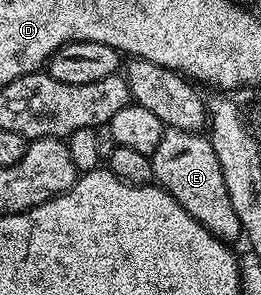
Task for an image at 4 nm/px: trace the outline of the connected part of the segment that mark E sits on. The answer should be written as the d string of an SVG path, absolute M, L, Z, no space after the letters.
M168 129L163 138L159 138L159 146L155 146L151 159L154 181L171 193L175 202L179 202L195 222L226 242L233 242L236 236L242 235L235 206L231 206L231 194L227 194L227 182L223 182L223 170L219 170L219 158L208 135Z

